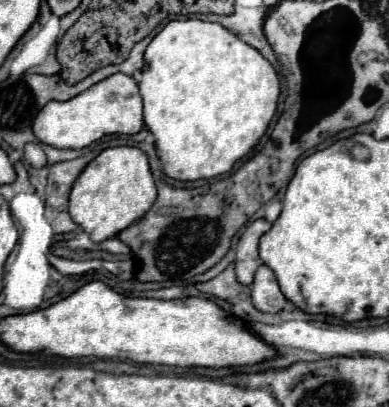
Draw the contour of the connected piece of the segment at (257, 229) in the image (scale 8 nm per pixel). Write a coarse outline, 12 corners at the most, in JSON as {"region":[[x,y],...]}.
{"region":[[254,220],[236,246],[236,278],[252,284],[262,264],[258,240],[270,222]]}

